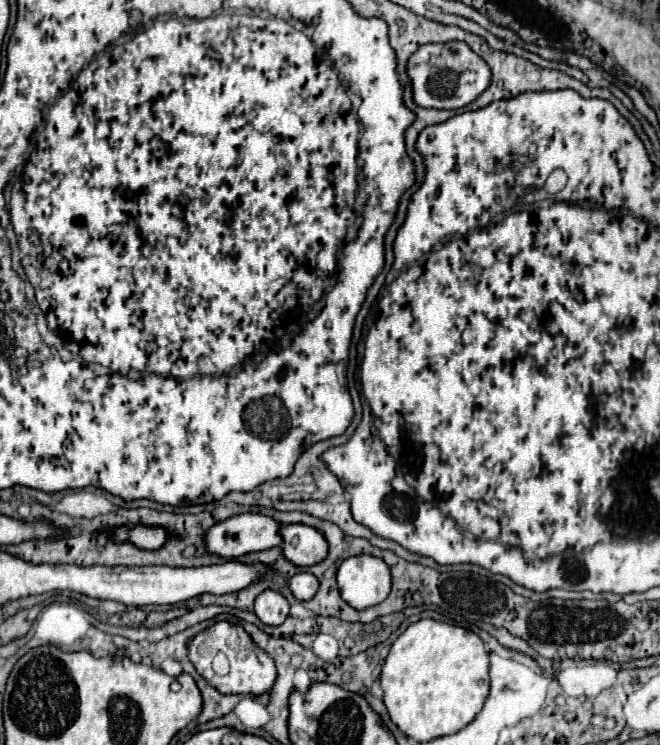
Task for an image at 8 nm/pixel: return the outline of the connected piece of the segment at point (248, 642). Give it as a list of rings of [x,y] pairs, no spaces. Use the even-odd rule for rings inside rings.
[[[220,621],[216,625],[210,625],[208,629],[204,629],[202,633],[198,633],[192,639],[190,645],[190,661],[194,663],[196,671],[210,683],[214,685],[220,693],[234,693],[234,695],[262,695],[268,693],[274,687],[276,681],[276,665],[272,661],[272,657],[268,653],[264,653],[262,649],[258,649],[254,645],[254,641],[250,639],[250,635],[240,627],[240,625],[232,625],[228,621]],[[222,651],[228,661],[230,661],[230,673],[228,675],[216,675],[212,671],[212,657]]]

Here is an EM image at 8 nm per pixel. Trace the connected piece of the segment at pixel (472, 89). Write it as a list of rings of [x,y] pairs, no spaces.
[[[462,41],[422,45],[408,61],[408,75],[412,79],[416,105],[434,109],[462,109],[476,101],[488,89],[488,83],[492,83],[490,67]]]

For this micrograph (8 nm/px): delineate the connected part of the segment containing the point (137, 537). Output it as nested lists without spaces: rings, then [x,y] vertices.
[[[118,527],[112,535],[116,541],[132,541],[134,545],[142,549],[158,549],[166,543],[168,533],[162,527]]]

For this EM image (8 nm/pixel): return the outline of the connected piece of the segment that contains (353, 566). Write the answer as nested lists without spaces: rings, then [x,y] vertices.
[[[348,557],[338,567],[340,597],[354,609],[368,609],[382,603],[392,587],[390,569],[378,557]]]

